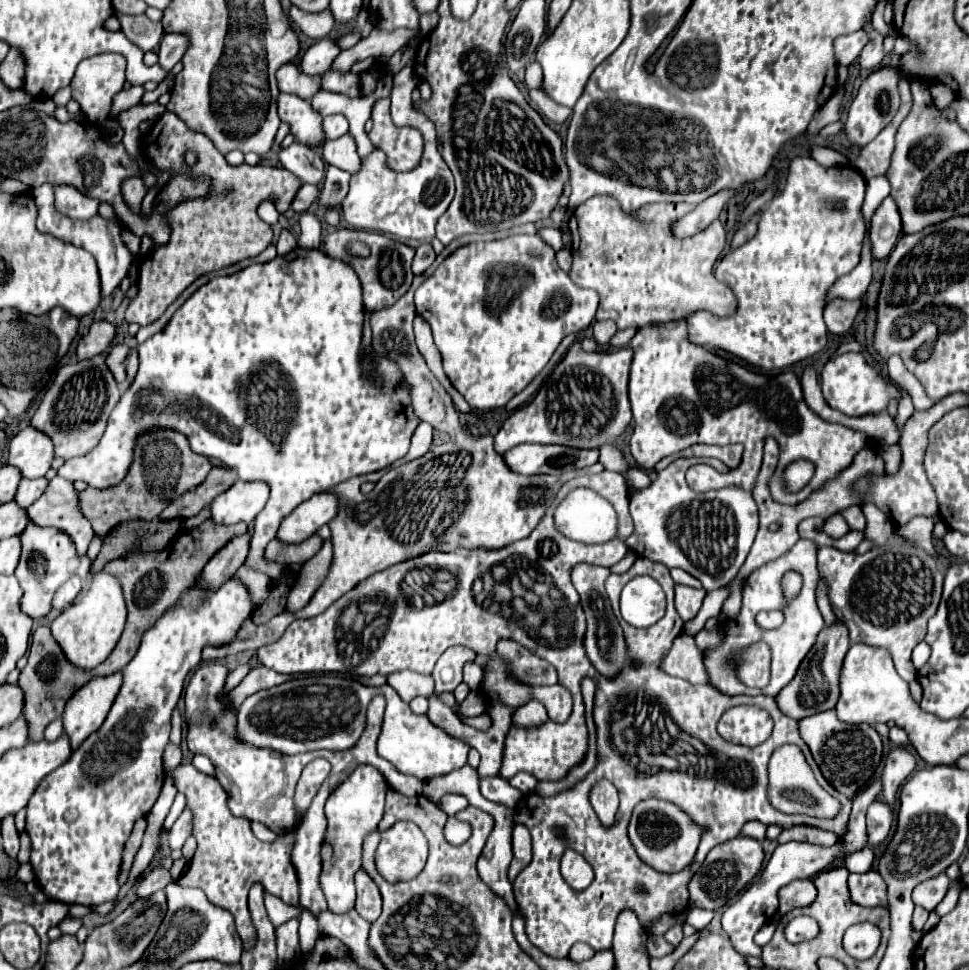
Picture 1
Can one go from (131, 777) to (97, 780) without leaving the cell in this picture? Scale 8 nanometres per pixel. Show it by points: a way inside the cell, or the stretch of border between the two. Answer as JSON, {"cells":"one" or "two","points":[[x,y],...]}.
{"cells":"one","points":[[122,770]]}

